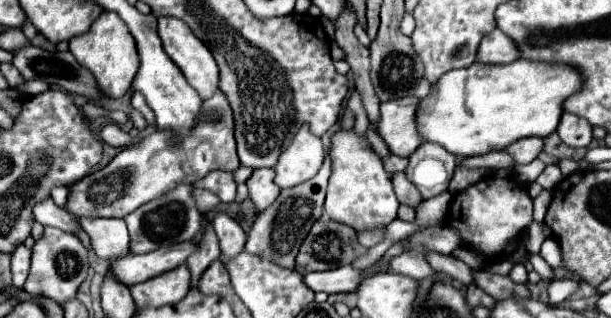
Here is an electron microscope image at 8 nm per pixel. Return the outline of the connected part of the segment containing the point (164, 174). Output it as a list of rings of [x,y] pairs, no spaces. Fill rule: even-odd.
[[[217,90],[209,100],[203,102],[203,110],[189,136],[177,140],[169,132],[153,132],[147,138],[143,138],[139,144],[121,150],[105,168],[73,184],[67,200],[67,210],[77,218],[125,218],[141,204],[159,198],[161,194],[165,194],[165,190],[177,186],[179,182],[193,184],[195,180],[203,178],[209,170],[237,170],[237,168],[239,168],[239,158],[235,152],[235,138],[233,138],[233,114],[229,110],[229,102],[225,94]]]

